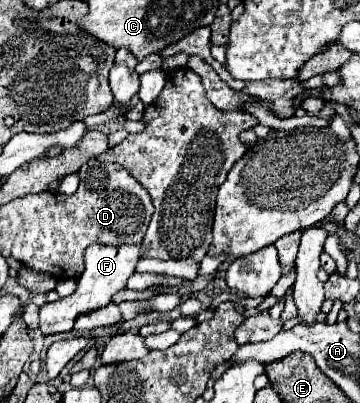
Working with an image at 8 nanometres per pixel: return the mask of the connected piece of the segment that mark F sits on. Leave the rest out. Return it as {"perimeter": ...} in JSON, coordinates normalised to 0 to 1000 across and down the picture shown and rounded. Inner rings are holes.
{"perimeter":[[[253,605],[236,620],[236,675],[214,690],[214,715],[197,734],[164,739],[158,749],[131,749],[108,764],[108,794],[114,794],[114,824],[119,829],[158,829],[158,824],[192,824],[203,819],[208,794],[225,784],[225,774],[264,774],[286,759],[297,759],[319,725],[347,715],[353,690],[369,680],[381,645],[392,640],[392,610],[281,610]]]}

